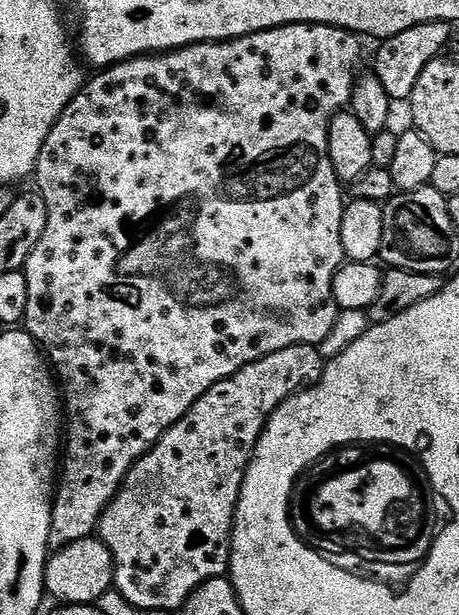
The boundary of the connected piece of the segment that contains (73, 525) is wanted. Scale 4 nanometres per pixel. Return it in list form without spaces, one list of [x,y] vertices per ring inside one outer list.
[[[293,22],[287,26],[277,26],[271,30],[261,30],[248,36],[232,38],[229,42],[201,42],[195,46],[181,46],[178,50],[167,50],[156,54],[147,54],[141,58],[130,58],[126,62],[118,62],[115,66],[107,66],[99,69],[94,79],[83,85],[82,91],[73,98],[64,108],[60,120],[48,132],[48,140],[44,140],[44,148],[40,148],[40,160],[36,171],[38,178],[37,193],[44,196],[48,204],[48,228],[44,228],[44,236],[40,236],[40,244],[32,248],[32,256],[28,256],[24,271],[28,282],[28,308],[24,319],[24,329],[29,332],[38,343],[43,355],[48,359],[57,381],[60,383],[60,394],[64,399],[64,414],[68,419],[68,429],[64,434],[64,474],[66,478],[59,477],[56,482],[57,489],[54,492],[54,500],[50,511],[52,512],[52,524],[50,525],[50,544],[57,548],[67,546],[81,538],[89,538],[98,529],[98,521],[102,519],[102,513],[106,511],[106,505],[116,496],[116,492],[122,487],[126,474],[146,453],[155,446],[168,432],[168,428],[180,421],[220,380],[232,376],[250,362],[260,360],[272,352],[280,352],[280,348],[292,348],[303,342],[309,346],[317,346],[332,332],[332,324],[336,324],[340,313],[336,300],[332,294],[332,280],[336,272],[347,261],[344,252],[344,244],[340,240],[340,224],[344,209],[344,197],[342,198],[343,183],[339,182],[334,165],[328,152],[328,128],[330,120],[335,114],[345,111],[350,105],[350,97],[356,85],[356,73],[354,69],[362,58],[362,46],[359,35],[353,30],[341,30],[338,26],[321,26],[315,22]]]

